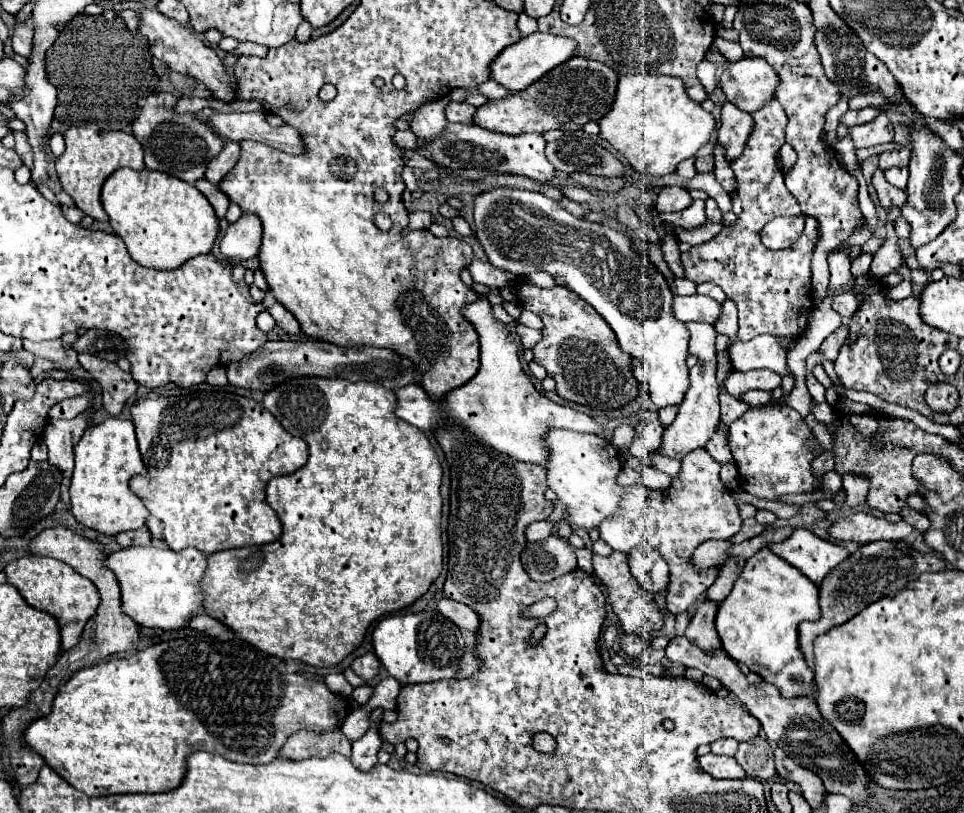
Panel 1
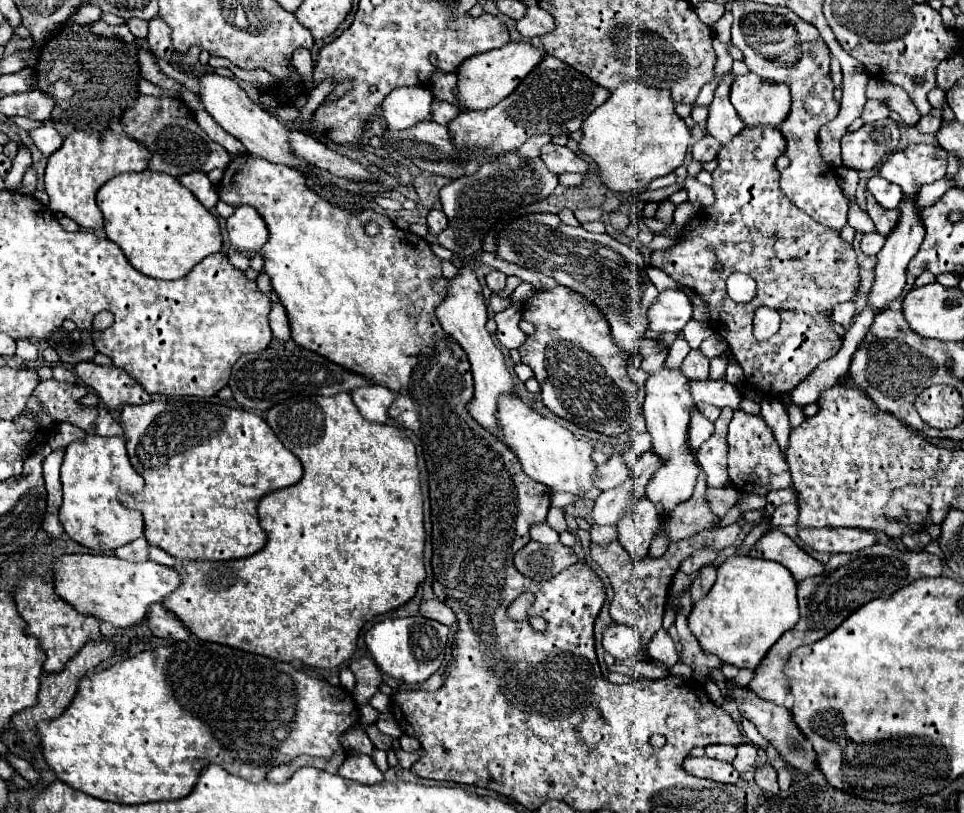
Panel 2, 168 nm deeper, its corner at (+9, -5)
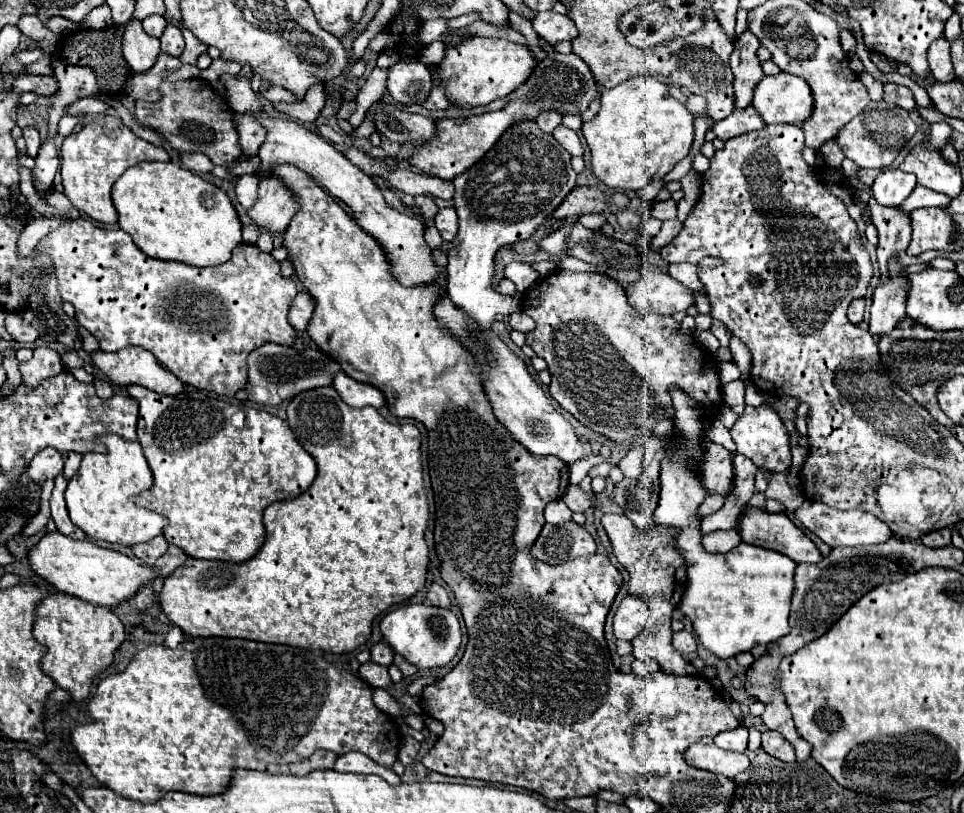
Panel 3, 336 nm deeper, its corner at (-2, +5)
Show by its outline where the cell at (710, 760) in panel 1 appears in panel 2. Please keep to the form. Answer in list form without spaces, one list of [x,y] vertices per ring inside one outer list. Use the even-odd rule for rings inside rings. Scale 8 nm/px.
[[[688,756],[684,760],[684,770],[698,776],[698,778],[706,778],[706,780],[714,780],[714,782],[724,782],[724,784],[736,784],[738,782],[738,772],[732,768],[730,762],[722,762],[722,760],[714,760],[708,756],[702,758],[694,758]]]

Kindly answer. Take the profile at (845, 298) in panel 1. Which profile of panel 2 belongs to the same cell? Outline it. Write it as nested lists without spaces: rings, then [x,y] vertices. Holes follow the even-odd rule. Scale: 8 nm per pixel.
[[[844,302],[844,304],[838,304],[834,310],[832,310],[832,320],[836,324],[842,324],[842,326],[848,326],[854,318],[854,302]]]

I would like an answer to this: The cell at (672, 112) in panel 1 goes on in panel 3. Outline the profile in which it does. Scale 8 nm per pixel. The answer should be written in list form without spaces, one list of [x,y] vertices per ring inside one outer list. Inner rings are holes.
[[[637,76],[615,88],[603,88],[601,110],[581,128],[591,150],[595,176],[611,188],[633,192],[639,192],[651,180],[661,180],[689,154],[693,120],[693,114],[669,94],[661,80]]]

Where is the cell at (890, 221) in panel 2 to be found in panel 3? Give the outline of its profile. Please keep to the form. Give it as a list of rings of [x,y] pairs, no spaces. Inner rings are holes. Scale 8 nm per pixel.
[[[873,198],[869,202],[873,224],[879,232],[879,244],[877,244],[877,260],[881,266],[881,284],[891,280],[889,274],[889,262],[897,260],[901,266],[913,264],[928,264],[921,262],[919,256],[907,255],[907,246],[911,242],[911,218],[909,214],[901,212],[899,208],[887,208],[879,206]]]

